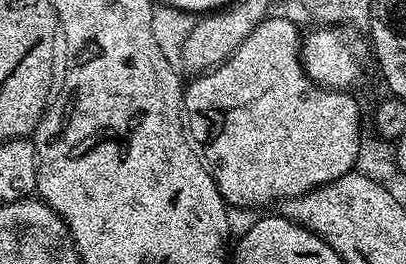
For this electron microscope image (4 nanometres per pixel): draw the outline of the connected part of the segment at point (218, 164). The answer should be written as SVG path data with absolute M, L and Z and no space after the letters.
M275 17L264 18L263 22L257 24L257 28L253 28L253 32L249 32L247 39L220 66L192 77L190 79L192 82L188 81L183 91L183 117L187 133L192 143L197 147L203 161L207 163L207 168L221 192L223 201L231 208L235 208L235 206L263 206L266 202L275 204L285 198L296 198L305 192L316 190L319 186L324 186L341 176L350 174L356 169L361 137L359 137L359 106L355 103L354 96L351 95L354 93L344 92L339 88L328 88L326 85L316 82L307 73L307 67L303 65L301 51L304 39L301 34L299 38L298 28L287 18Z

